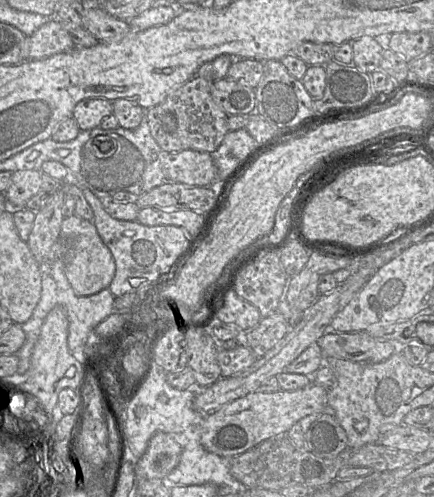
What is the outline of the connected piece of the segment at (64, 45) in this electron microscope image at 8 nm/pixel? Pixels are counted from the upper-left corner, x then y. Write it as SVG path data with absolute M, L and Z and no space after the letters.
M54 18L40 26L28 37L28 60L45 59L75 46L69 33Z

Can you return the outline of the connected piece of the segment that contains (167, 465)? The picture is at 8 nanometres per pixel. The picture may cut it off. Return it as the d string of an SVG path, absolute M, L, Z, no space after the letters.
M156 431L150 438L146 451L135 463L137 480L162 480L176 468L181 454L182 447L175 439L175 433Z

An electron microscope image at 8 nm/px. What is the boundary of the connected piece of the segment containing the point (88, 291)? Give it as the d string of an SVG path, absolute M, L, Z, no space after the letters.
M75 215L65 217L60 238L65 241L65 275L75 295L87 297L108 288L115 275L115 261L93 222Z

